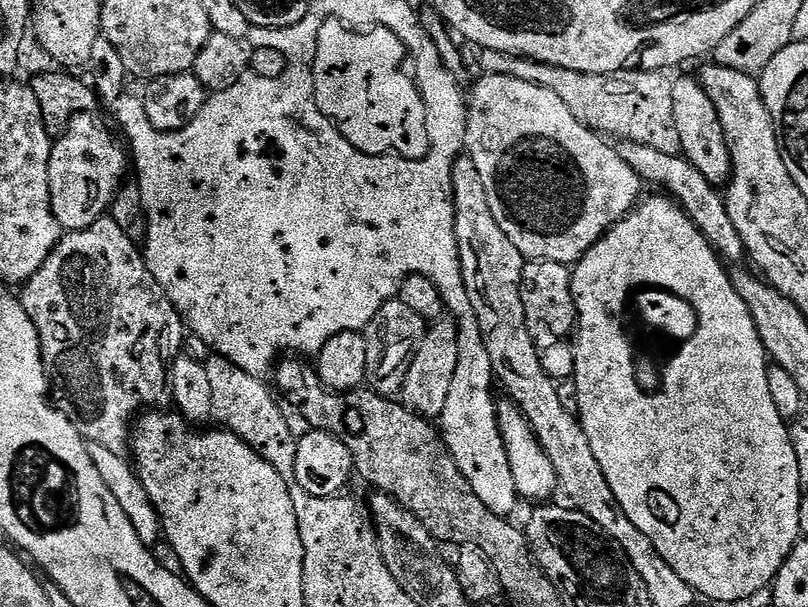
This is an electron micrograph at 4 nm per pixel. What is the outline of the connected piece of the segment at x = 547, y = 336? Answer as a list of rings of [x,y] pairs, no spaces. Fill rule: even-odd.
[[[557,261],[542,262],[537,265],[537,276],[540,278],[540,290],[530,291],[524,298],[523,313],[528,319],[526,327],[533,340],[533,345],[542,351],[541,367],[545,373],[555,381],[569,379],[573,372],[573,358],[569,354],[570,348],[565,340],[571,335],[575,320],[575,305],[571,303],[571,293],[564,289],[568,278],[563,265]],[[525,300],[525,301],[524,301]],[[564,340],[564,344],[561,344]],[[544,350],[544,352],[543,352]]]

